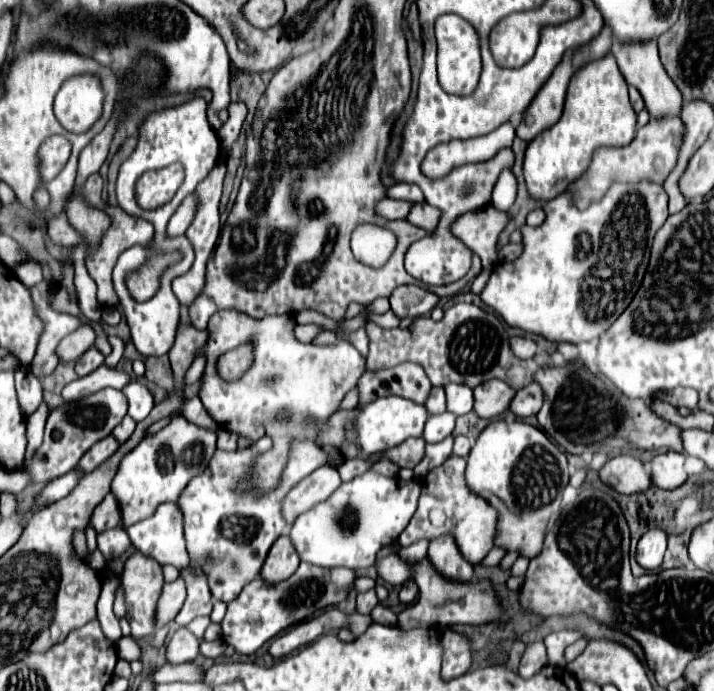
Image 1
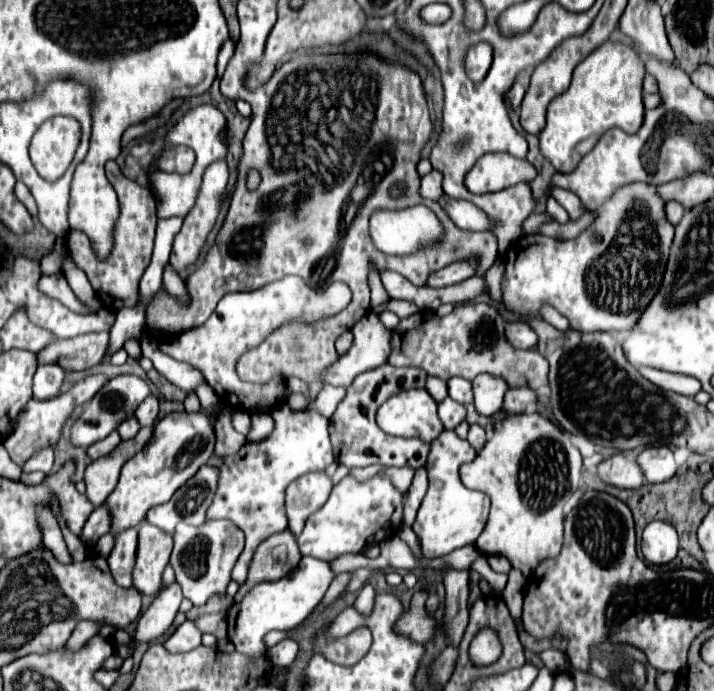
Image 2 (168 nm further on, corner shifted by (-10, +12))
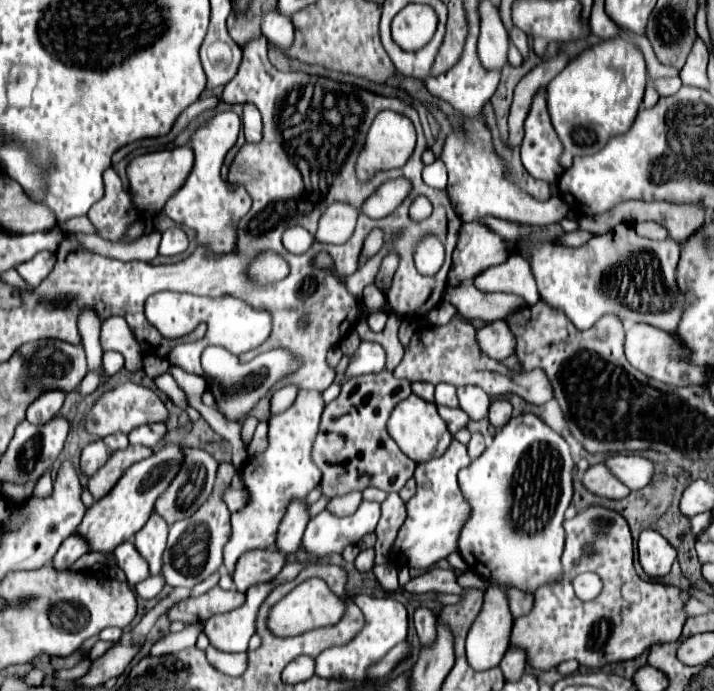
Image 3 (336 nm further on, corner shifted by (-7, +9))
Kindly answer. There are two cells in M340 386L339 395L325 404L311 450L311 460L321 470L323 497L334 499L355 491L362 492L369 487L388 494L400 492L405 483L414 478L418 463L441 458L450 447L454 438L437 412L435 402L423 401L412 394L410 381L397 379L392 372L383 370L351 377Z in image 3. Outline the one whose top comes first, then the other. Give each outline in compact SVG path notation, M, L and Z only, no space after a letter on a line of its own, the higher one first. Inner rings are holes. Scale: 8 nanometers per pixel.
M383 370L380 373L351 377L344 380L340 386L339 395L325 404L311 450L311 460L314 466L321 470L321 495L327 499L334 499L355 491L362 492L369 487L388 494L400 492L405 483L414 478L417 464L399 449L397 442L389 435L386 425L393 408L412 395L411 382L397 379L392 372Z
M412 394L396 405L389 416L386 425L389 435L397 442L397 446L403 451L403 454L416 464L441 458L454 439L437 411L435 402L423 401L417 395Z

